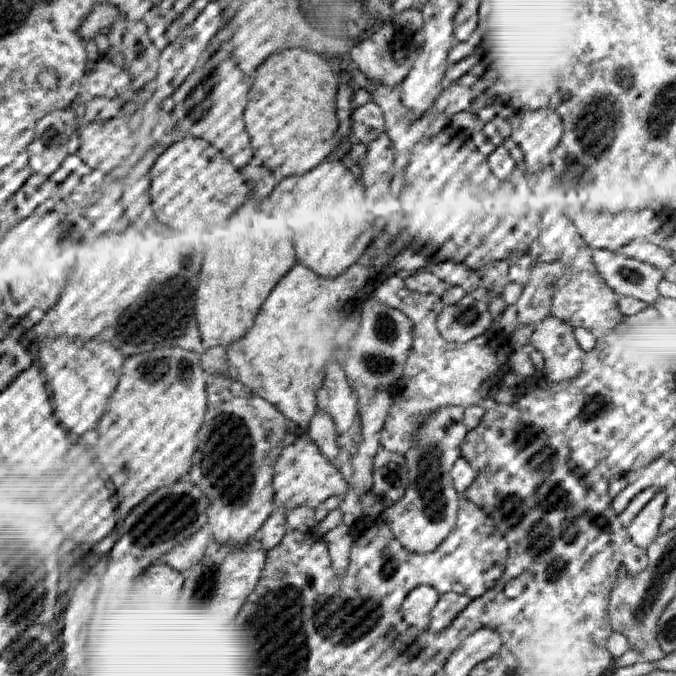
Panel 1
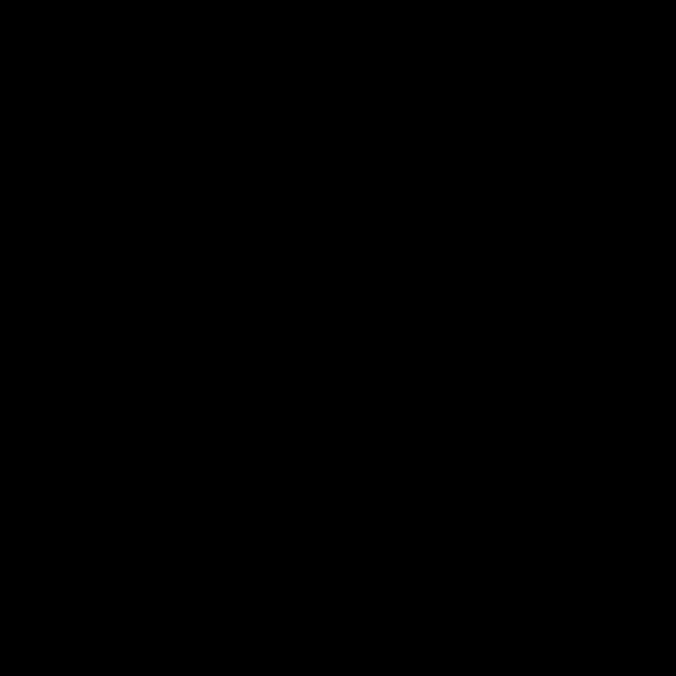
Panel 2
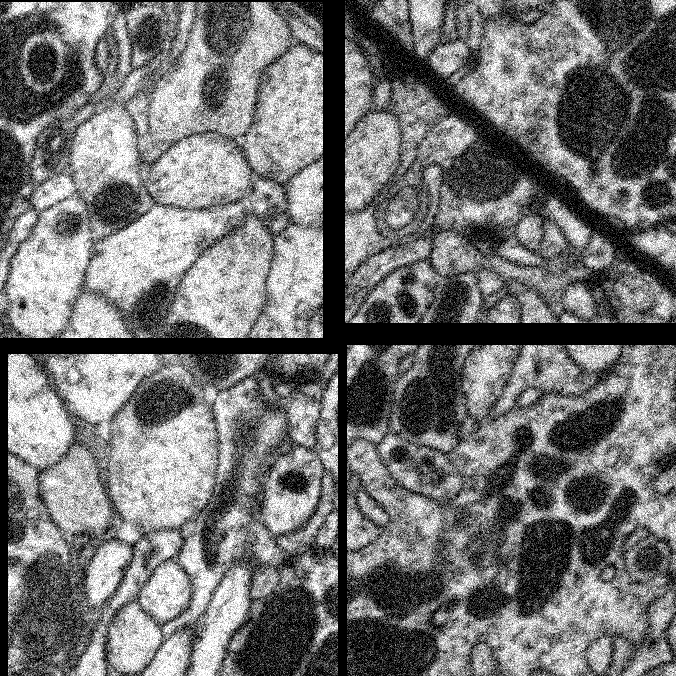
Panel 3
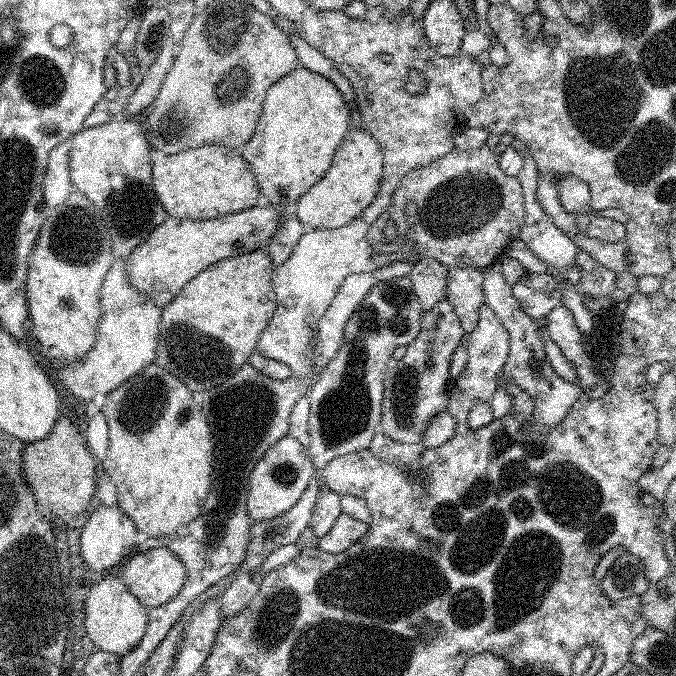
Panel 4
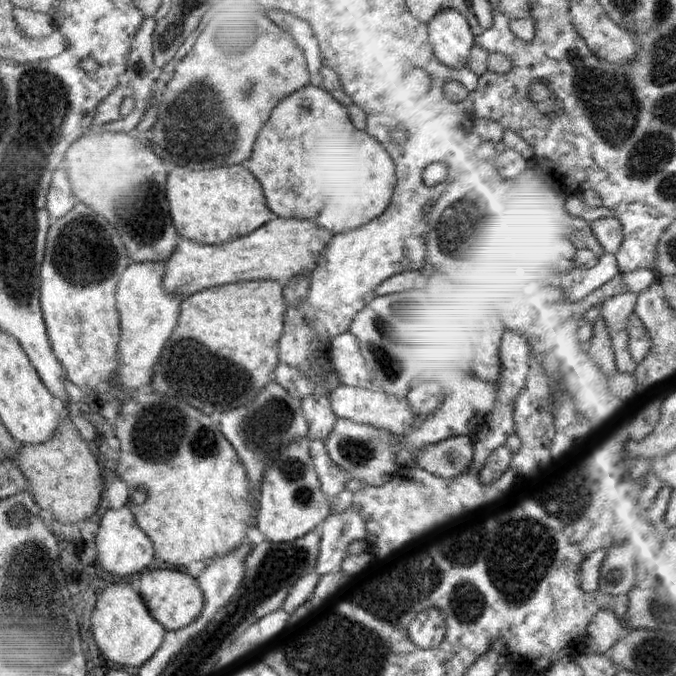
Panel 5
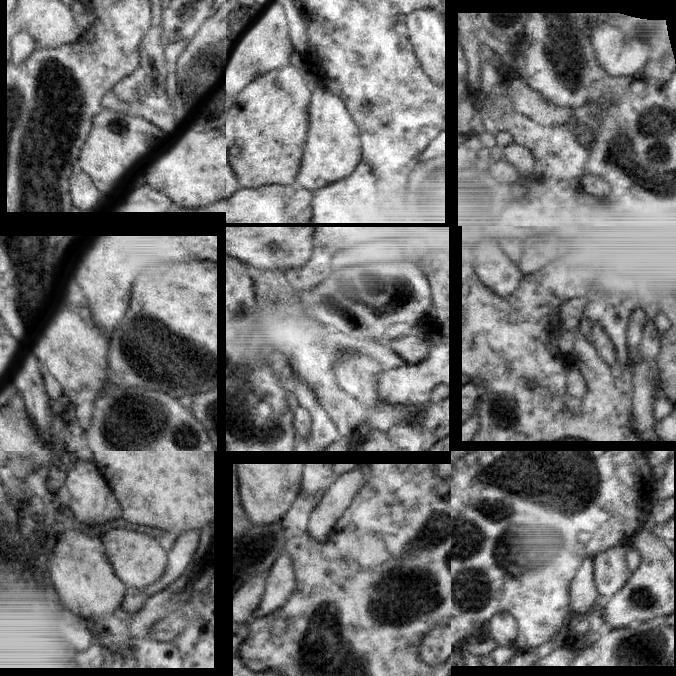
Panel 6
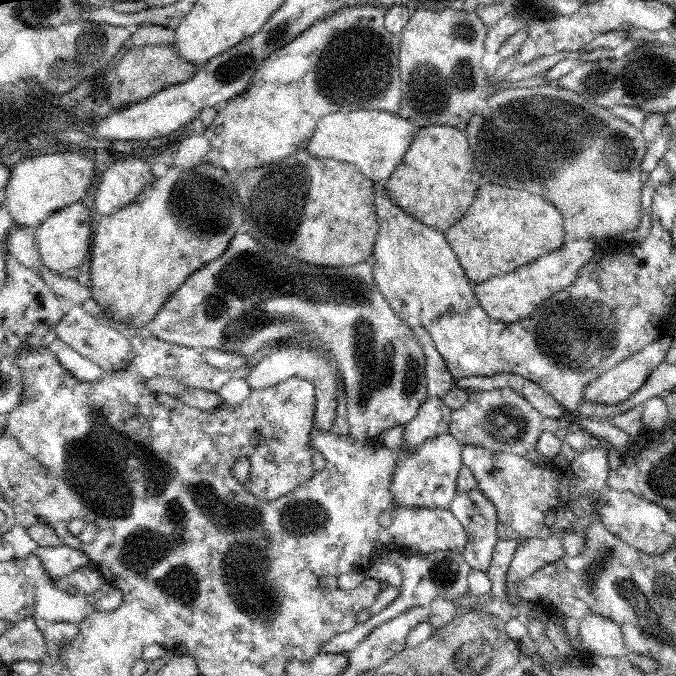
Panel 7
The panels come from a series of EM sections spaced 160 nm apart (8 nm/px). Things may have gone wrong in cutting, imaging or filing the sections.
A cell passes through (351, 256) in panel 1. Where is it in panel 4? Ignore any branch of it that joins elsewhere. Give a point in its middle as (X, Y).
(357, 172)

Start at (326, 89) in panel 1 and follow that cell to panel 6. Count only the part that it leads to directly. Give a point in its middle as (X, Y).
(265, 133)

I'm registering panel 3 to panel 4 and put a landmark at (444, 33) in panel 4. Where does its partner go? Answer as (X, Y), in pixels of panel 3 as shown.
(432, 40)

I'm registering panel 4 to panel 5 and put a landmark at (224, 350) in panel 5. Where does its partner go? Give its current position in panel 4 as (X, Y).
(213, 333)

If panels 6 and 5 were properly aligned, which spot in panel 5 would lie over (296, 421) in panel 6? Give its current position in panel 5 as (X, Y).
(325, 451)

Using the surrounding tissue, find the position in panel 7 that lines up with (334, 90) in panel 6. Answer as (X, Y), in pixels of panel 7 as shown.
(567, 284)

